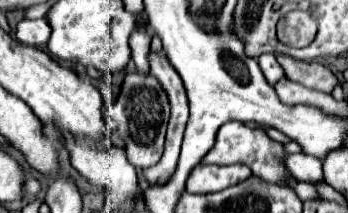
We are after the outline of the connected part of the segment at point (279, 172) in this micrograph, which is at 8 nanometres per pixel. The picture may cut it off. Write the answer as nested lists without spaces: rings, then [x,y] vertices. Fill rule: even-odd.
[[[225,124],[223,130],[219,130],[215,148],[201,160],[201,164],[247,164],[255,176],[285,186],[285,176],[289,176],[289,172],[283,166],[283,156],[287,156],[283,144],[271,140],[263,128],[251,128],[247,124]]]

